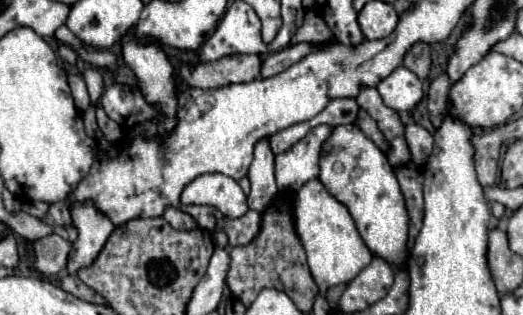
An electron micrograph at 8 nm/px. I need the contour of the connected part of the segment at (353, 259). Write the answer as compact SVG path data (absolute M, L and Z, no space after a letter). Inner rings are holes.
M312 179L296 193L294 219L296 219L298 237L308 255L310 273L320 289L320 295L326 295L330 287L350 283L372 261L372 253L358 235L354 219L350 217L346 207L338 203L322 187L322 183L318 183L318 179Z

